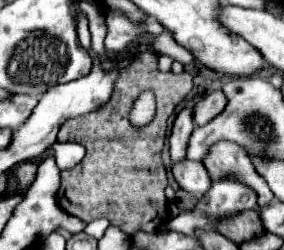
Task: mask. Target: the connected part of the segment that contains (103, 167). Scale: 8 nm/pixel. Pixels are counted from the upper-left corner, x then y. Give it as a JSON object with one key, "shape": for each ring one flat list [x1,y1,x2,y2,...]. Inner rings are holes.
{"shape":[[150,60,150,64,138,64,138,70,132,70,132,66,126,70,128,74,116,76,114,92,104,106,68,120,60,128,58,142,78,142,86,148,86,156,78,166,62,172,62,186,58,194,60,200,68,204,64,210,82,222,106,218,112,226,118,226,126,234,134,234,136,230,156,232,168,220,164,196,166,168,160,156,168,118,192,90,192,76,188,72,182,72,180,76,170,72,162,74,156,68,156,60],[142,90,152,90,156,94,156,118,146,128,132,128,128,112]]}

